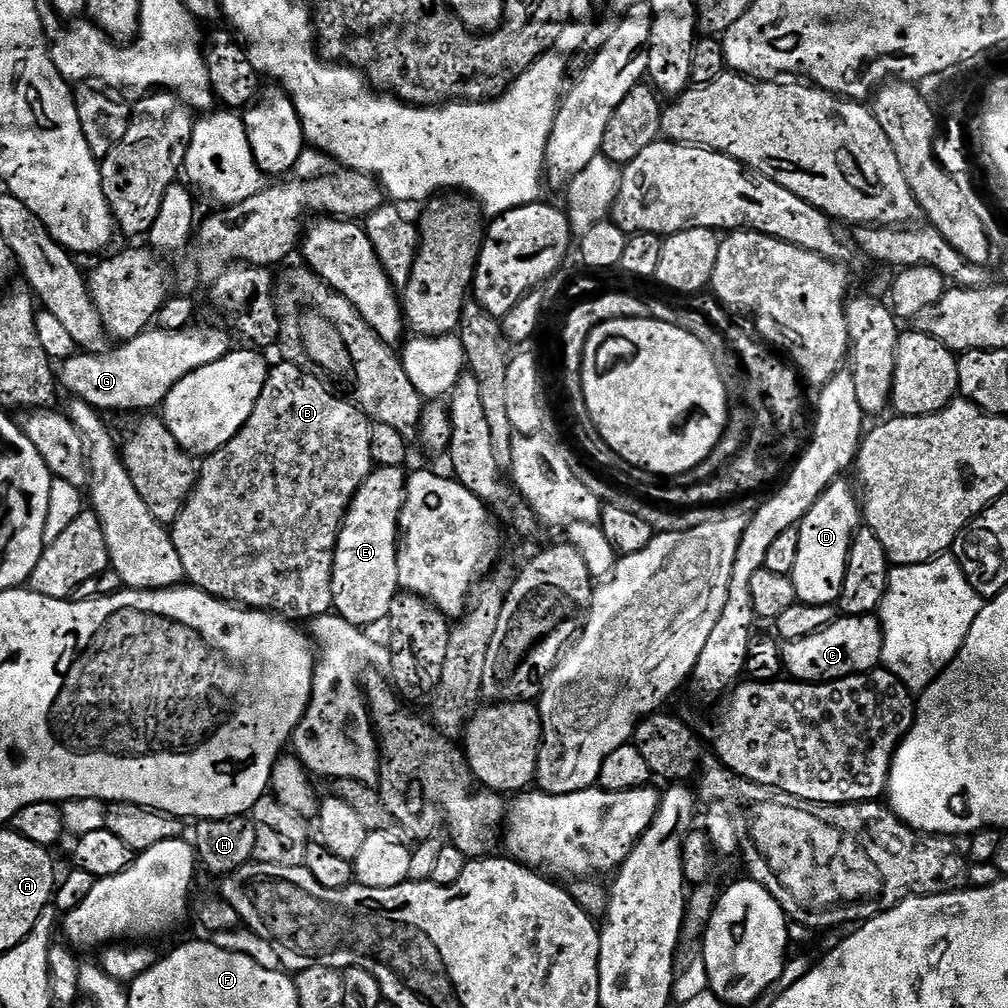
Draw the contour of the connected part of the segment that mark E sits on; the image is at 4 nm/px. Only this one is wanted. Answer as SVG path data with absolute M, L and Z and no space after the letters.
M376 468L354 494L340 525L332 571L332 606L335 615L350 625L387 621L390 606L401 591L396 545L400 543L400 515L407 489L404 468Z

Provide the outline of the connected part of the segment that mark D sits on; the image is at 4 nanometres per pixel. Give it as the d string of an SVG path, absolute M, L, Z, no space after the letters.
M845 480L833 481L798 525L798 558L794 558L794 570L790 575L799 603L836 604L842 594L852 539L862 526L861 501Z

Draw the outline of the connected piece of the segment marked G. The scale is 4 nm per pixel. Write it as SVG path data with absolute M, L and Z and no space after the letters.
M145 330L133 340L123 341L113 356L109 354L75 354L63 361L58 372L58 384L61 389L69 392L69 397L88 403L90 407L108 412L136 412L139 408L156 410L164 403L164 399L171 392L171 388L182 378L186 378L192 371L200 367L218 362L230 351L228 336L224 332L161 332L159 330Z

